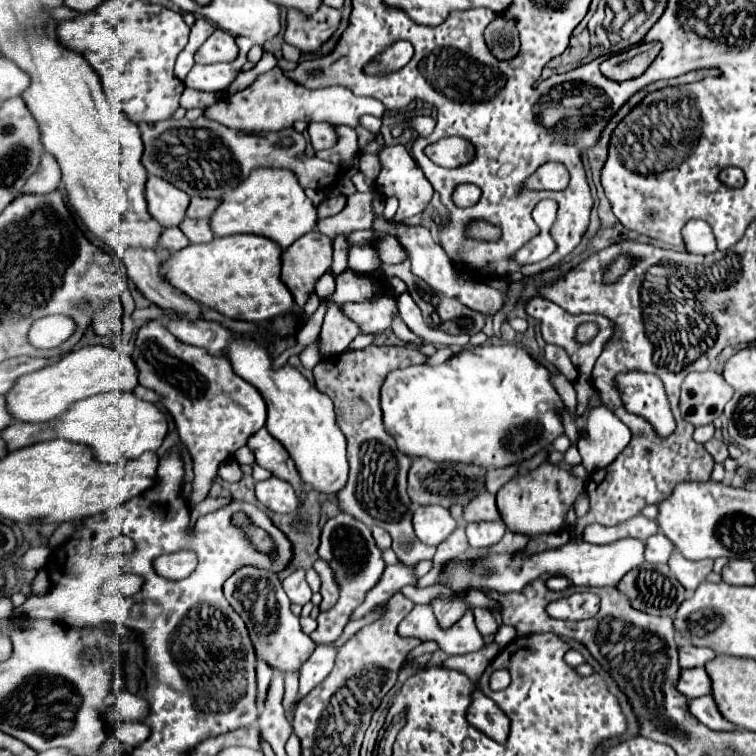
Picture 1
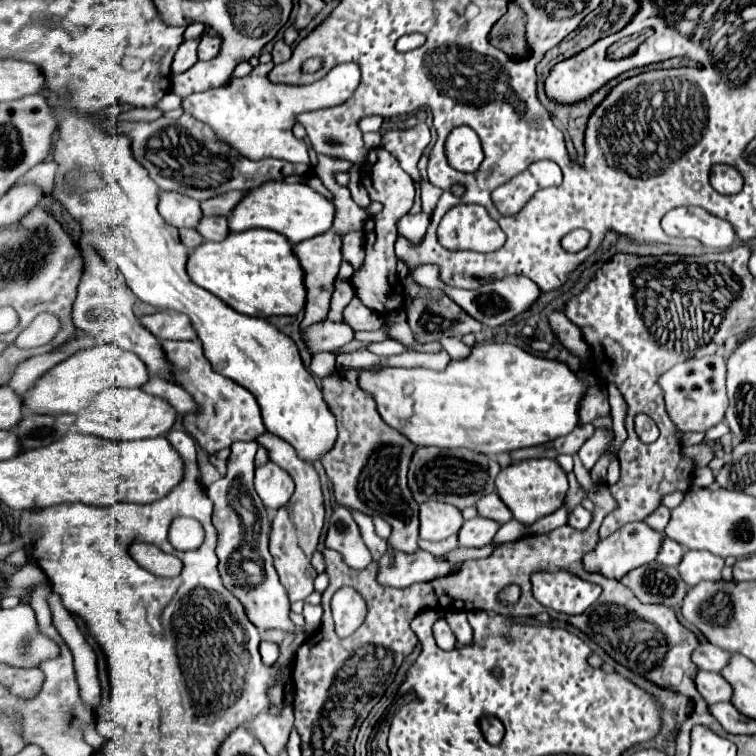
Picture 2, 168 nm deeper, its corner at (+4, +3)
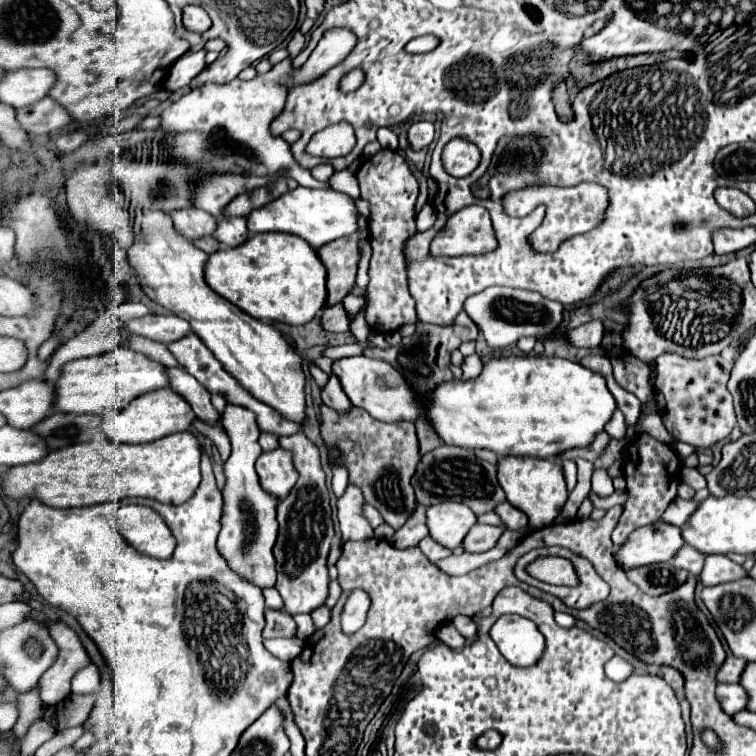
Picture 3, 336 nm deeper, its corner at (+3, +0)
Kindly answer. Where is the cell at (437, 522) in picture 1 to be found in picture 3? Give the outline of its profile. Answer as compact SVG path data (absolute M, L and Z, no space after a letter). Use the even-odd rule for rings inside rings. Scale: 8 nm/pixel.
M439 503L427 509L427 529L435 543L455 549L475 523L473 511L463 503Z

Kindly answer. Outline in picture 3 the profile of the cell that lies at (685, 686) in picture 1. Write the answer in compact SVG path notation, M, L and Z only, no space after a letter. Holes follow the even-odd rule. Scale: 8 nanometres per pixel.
M717 683L715 695L717 695L721 709L727 715L735 715L737 711L745 709L745 705L747 705L747 693L737 683Z

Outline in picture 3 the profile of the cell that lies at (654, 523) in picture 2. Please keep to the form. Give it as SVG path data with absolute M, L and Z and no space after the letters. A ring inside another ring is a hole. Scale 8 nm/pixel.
M675 499L667 509L665 509L665 513L663 513L663 521L665 523L673 523L673 525L677 525L677 527L681 527L681 525L685 525L687 523L687 519L689 519L689 515L693 513L697 509L697 503L695 501L685 501L685 499Z

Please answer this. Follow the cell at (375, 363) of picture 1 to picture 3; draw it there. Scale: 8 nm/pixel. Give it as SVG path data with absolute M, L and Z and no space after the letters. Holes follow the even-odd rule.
M321 403L321 437L327 451L337 449L337 465L349 471L349 483L361 487L365 503L373 505L385 523L393 529L399 529L407 523L409 515L413 515L417 501L411 487L411 477L415 473L415 465L419 463L419 447L413 423L381 423L373 419L367 411L359 407L351 407L345 413L333 411L333 407Z

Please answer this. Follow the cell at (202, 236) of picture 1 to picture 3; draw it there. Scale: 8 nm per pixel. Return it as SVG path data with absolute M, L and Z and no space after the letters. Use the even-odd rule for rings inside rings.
M223 217L223 219L219 219L217 231L213 233L213 237L223 247L237 247L249 237L245 221L247 221L245 217Z

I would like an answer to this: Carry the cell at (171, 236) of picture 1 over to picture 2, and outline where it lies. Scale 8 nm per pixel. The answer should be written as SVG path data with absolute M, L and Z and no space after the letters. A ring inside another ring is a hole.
M182 228L182 230L180 230L180 236L182 236L184 244L188 244L188 248L190 248L190 250L194 250L198 244L202 244L202 242L204 242L204 238L202 238L202 236L200 236L196 230Z

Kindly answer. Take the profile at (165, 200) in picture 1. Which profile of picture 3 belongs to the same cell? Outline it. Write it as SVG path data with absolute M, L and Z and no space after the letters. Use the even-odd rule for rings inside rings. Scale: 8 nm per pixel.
M197 207L173 211L171 219L173 219L175 229L187 239L197 239L197 237L211 235L217 227L217 219L213 215L209 215L207 211L201 211Z

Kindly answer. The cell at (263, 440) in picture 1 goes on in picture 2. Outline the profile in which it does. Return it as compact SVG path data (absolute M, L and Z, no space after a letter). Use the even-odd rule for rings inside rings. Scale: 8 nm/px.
M266 432L256 442L262 444L264 448L268 448L270 460L276 462L278 466L282 466L284 470L288 470L290 476L294 478L295 490L290 502L286 506L278 508L276 516L272 520L270 554L274 556L276 572L280 576L282 586L286 588L286 592L290 596L290 602L306 600L314 592L314 578L318 576L314 566L310 564L310 560L318 546L320 532L324 526L324 496L320 490L320 478L318 478L318 472L314 470L314 466L310 462L298 458L296 450L286 440Z

